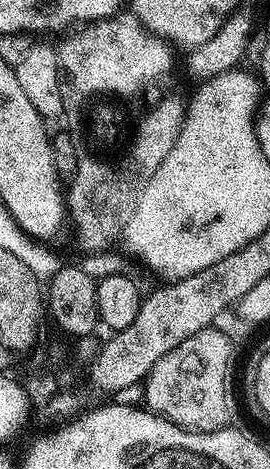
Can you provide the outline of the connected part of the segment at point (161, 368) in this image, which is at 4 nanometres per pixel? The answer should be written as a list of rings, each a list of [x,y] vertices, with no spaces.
[[[217,328],[200,330],[167,352],[143,383],[147,409],[185,430],[209,434],[233,425],[236,386],[232,383],[232,342]]]

